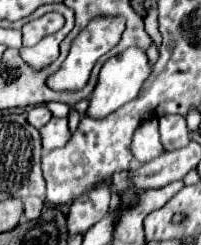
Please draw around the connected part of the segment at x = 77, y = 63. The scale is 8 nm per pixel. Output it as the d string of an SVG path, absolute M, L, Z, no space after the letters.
M119 16L95 18L79 32L79 36L73 40L69 56L61 64L61 68L49 78L49 88L53 90L81 90L89 82L89 74L95 66L95 62L107 54L119 40L126 29L126 21Z

